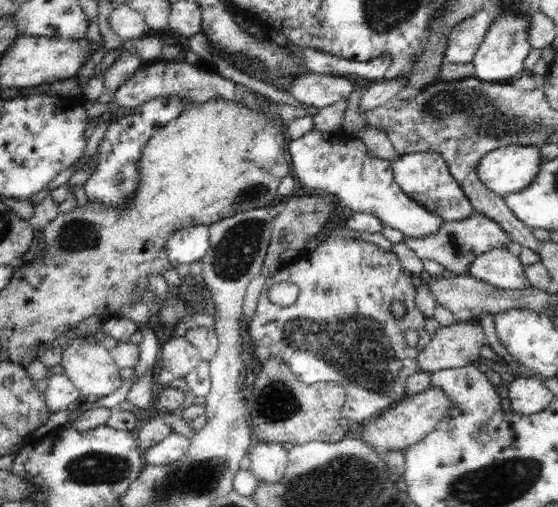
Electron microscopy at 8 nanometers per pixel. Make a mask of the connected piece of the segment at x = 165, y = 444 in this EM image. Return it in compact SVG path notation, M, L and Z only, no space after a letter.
M172 431L163 441L156 443L144 453L144 462L155 466L167 466L187 455L190 440Z

